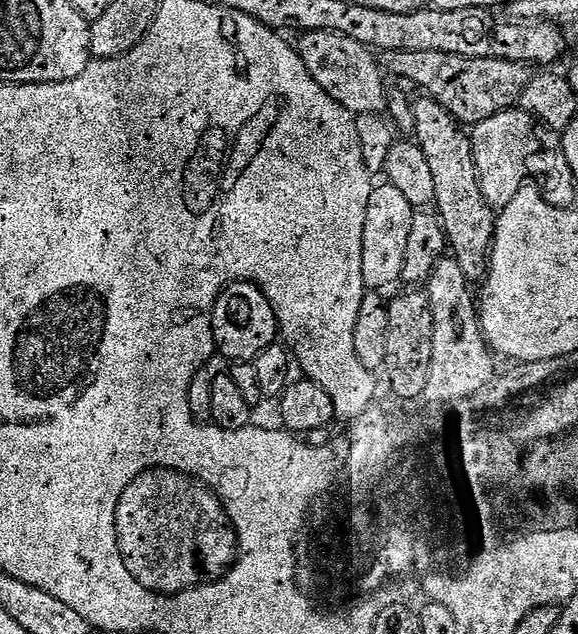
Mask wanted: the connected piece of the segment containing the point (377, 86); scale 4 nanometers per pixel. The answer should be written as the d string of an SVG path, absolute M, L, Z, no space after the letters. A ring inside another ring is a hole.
M310 30L302 33L300 38L301 43L296 43L295 49L319 88L326 90L340 106L348 106L354 115L386 113L387 83L374 51L330 30Z

